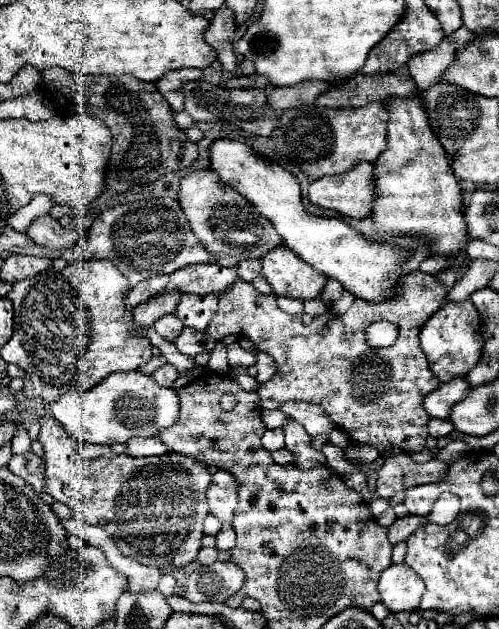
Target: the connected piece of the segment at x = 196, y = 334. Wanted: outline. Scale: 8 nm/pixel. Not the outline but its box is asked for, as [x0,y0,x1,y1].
[175,329,213,357]

